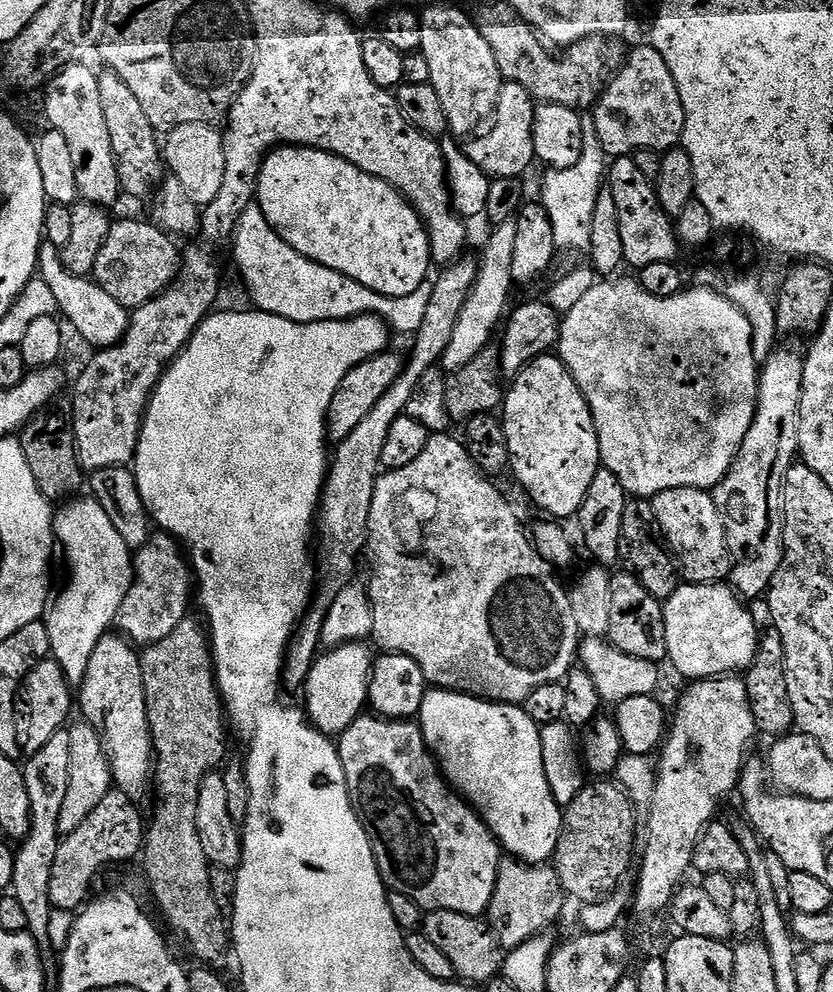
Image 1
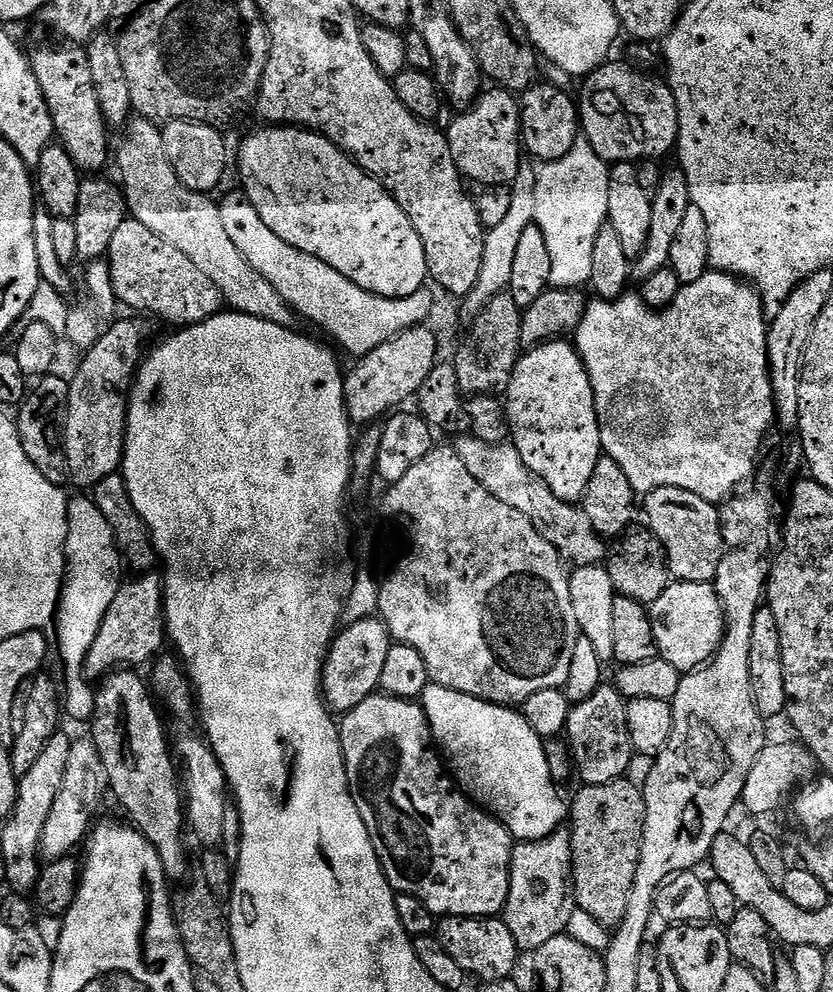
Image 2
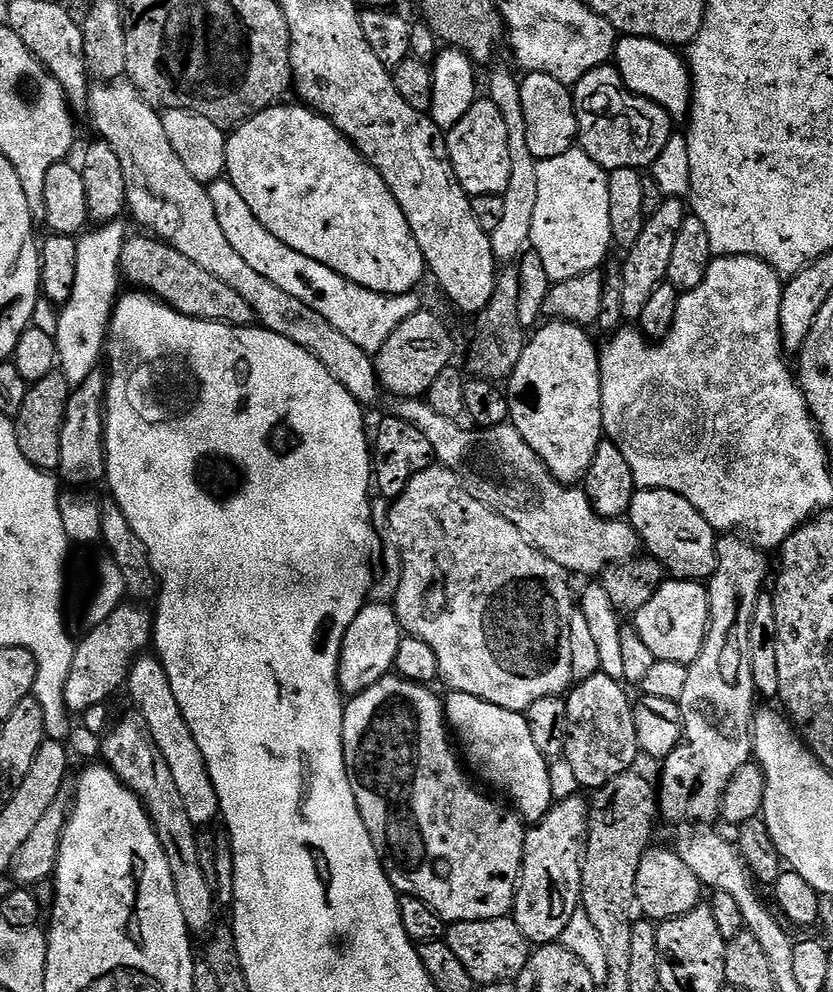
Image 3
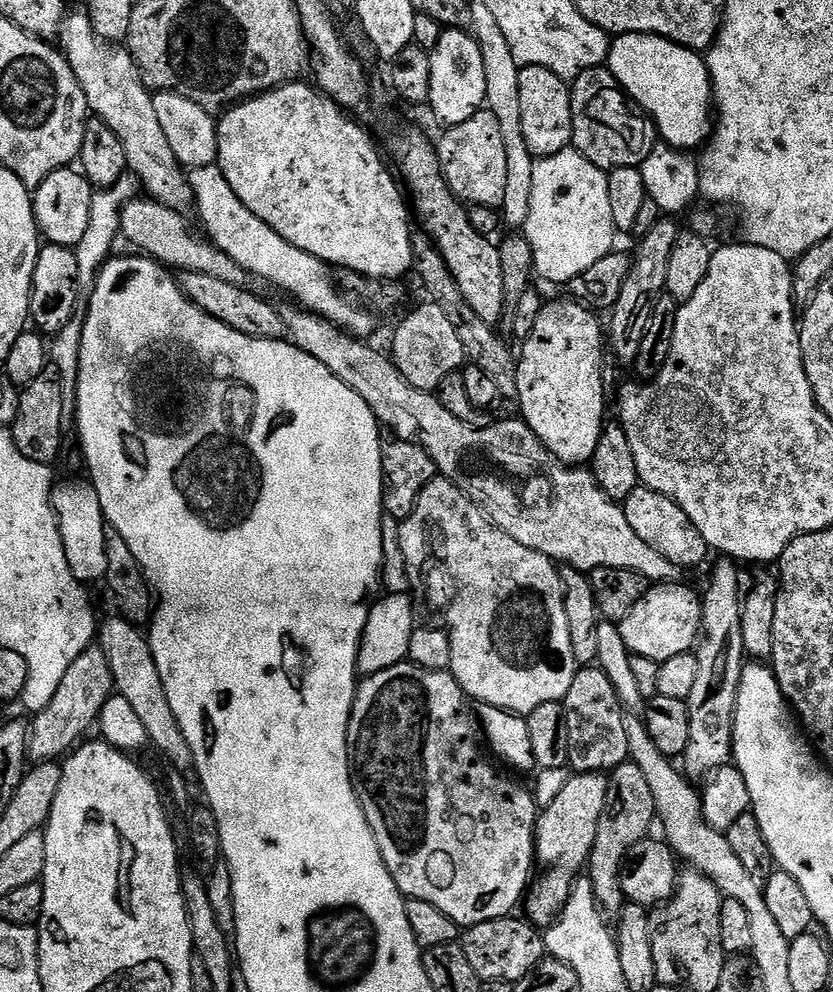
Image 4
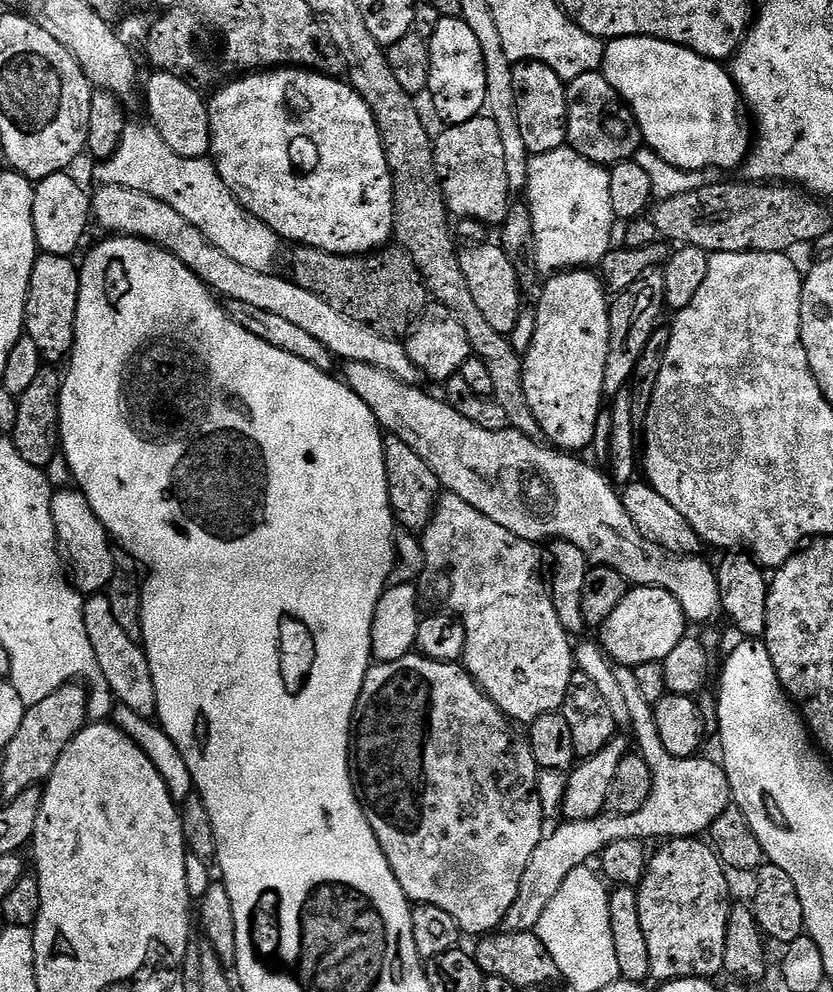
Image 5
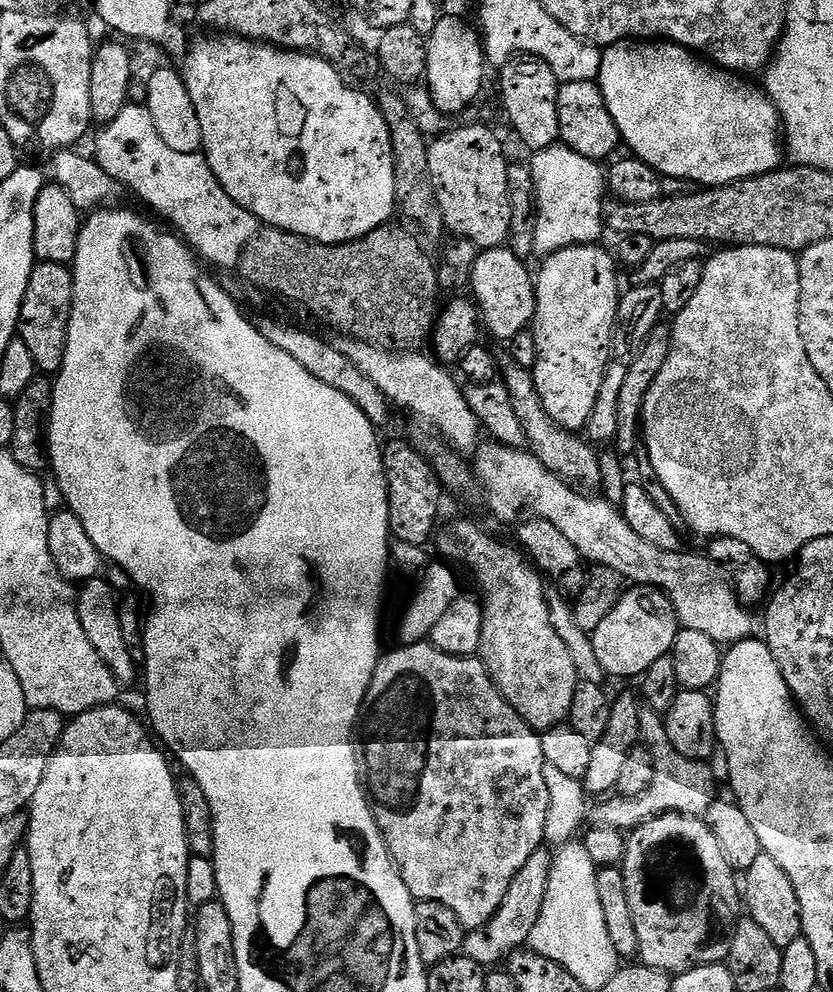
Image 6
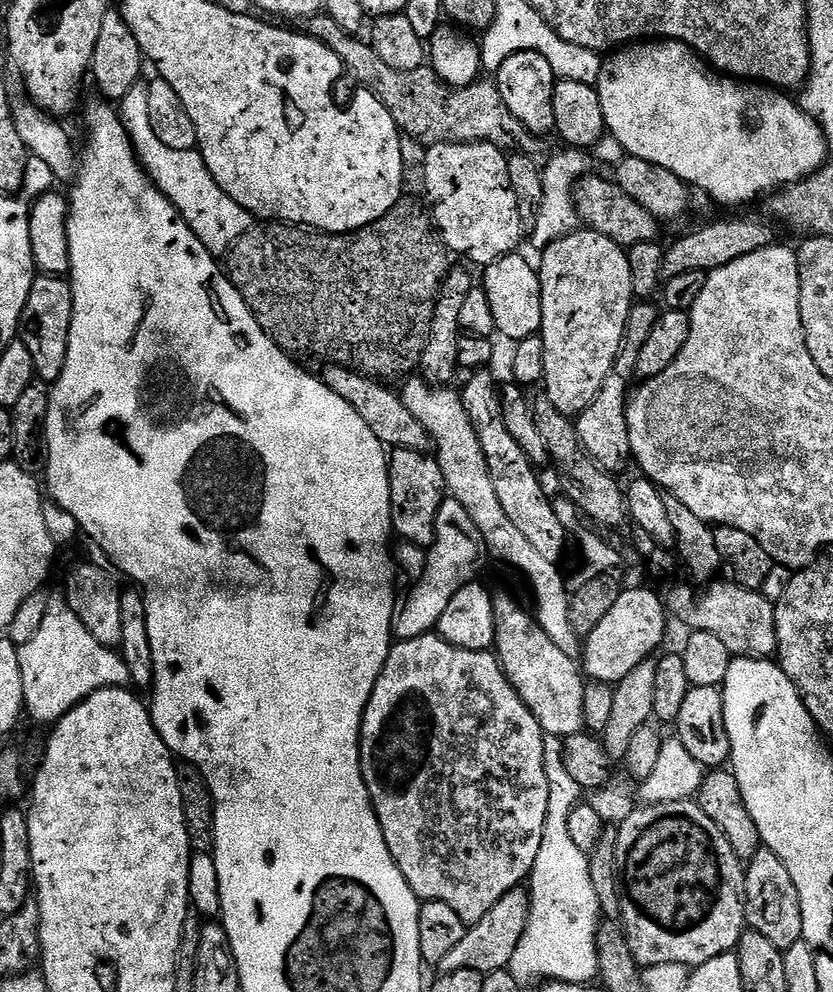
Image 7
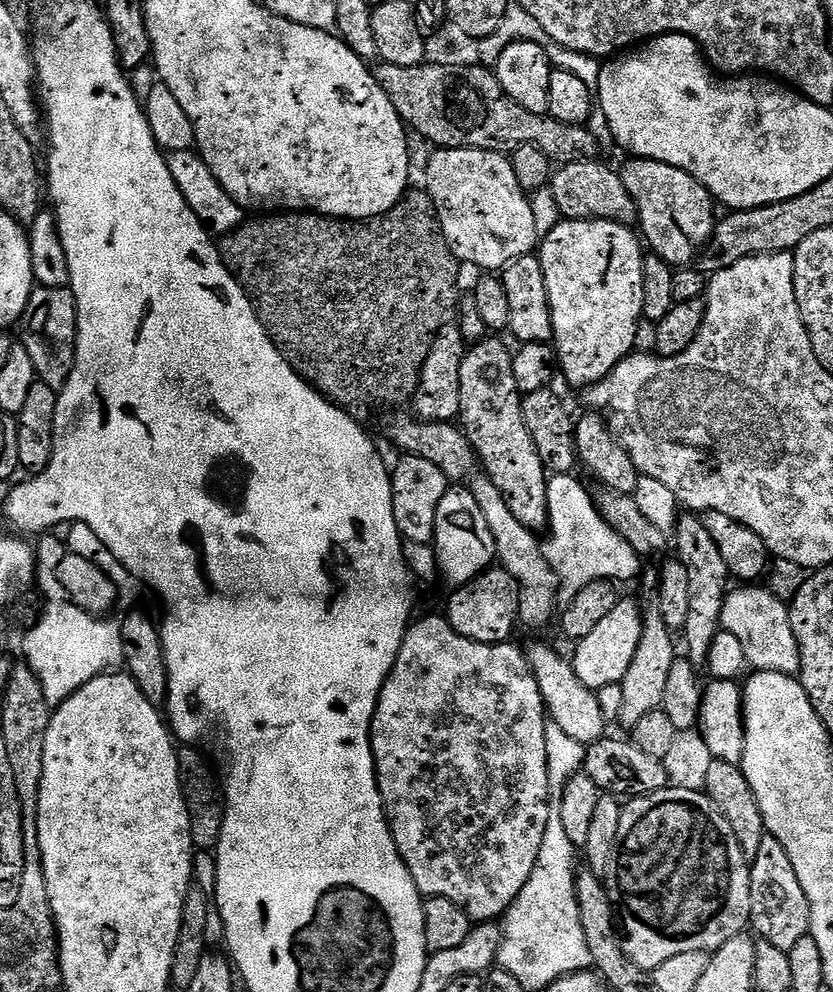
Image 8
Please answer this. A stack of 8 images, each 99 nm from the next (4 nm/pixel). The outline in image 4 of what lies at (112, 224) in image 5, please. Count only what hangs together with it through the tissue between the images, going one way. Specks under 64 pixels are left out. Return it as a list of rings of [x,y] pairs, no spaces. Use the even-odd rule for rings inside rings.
[[[137,198],[128,201],[120,209],[120,236],[128,239],[136,247],[133,249],[137,253],[157,260],[169,270],[180,268],[181,273],[211,274],[221,282],[230,282],[230,286],[245,287],[246,273],[242,270],[242,266],[238,266],[238,262],[230,258],[230,254],[218,250],[211,240],[200,234],[195,236],[184,220],[187,219],[181,213],[170,210],[157,200]]]

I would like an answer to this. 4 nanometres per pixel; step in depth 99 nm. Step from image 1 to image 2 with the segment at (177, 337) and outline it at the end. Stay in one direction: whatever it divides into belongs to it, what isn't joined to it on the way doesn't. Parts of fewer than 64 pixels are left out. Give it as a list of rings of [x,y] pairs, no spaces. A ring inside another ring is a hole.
[[[132,318],[136,320],[117,319],[94,342],[94,346],[88,348],[76,368],[76,373],[68,380],[68,410],[64,418],[64,453],[68,463],[68,474],[71,483],[77,484],[84,490],[90,490],[102,478],[115,476],[121,471],[124,462],[124,435],[128,425],[128,397],[132,381],[136,378],[136,372],[140,368],[140,361],[146,355],[149,347],[148,335],[152,328],[144,318]]]

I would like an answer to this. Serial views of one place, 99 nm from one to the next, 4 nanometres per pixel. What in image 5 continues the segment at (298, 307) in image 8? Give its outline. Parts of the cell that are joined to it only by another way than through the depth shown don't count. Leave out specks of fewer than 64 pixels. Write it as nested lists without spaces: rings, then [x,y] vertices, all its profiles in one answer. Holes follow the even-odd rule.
[[[390,246],[363,257],[330,254],[297,247],[292,258],[296,284],[317,294],[348,318],[370,326],[384,336],[405,337],[423,316],[430,297],[421,272],[402,248]]]

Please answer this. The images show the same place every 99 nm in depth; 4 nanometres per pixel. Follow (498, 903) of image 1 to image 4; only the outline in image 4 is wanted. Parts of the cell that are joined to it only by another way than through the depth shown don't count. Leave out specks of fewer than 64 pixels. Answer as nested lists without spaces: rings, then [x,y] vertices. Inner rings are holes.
[[[598,772],[569,775],[558,798],[554,798],[554,802],[550,802],[550,806],[537,815],[535,859],[548,867],[541,876],[539,873],[535,877],[526,893],[526,916],[537,929],[547,930],[560,917],[572,893],[573,884],[592,855],[598,822],[602,818],[602,810],[606,810],[608,782],[609,777]]]

